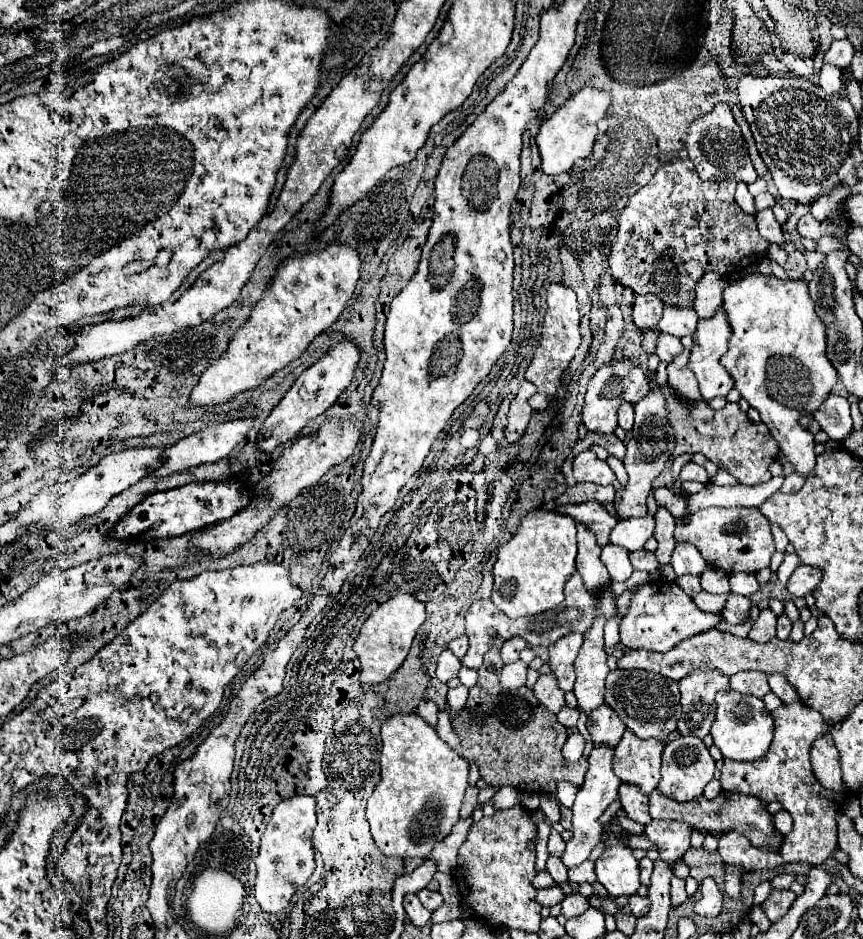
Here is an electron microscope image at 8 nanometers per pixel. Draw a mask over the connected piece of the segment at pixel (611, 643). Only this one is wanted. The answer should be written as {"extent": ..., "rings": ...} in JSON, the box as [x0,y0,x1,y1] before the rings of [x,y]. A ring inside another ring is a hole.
{"extent":[605,617,619,649],"rings":[[[613,617],[605,623],[605,645],[609,649],[615,649],[619,643],[619,617]]]}

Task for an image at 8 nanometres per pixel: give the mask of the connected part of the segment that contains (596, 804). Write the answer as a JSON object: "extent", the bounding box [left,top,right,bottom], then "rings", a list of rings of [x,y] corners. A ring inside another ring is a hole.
{"extent":[561,745,619,867],"rings":[[[601,745],[601,747],[595,747],[591,751],[588,757],[589,767],[587,773],[585,773],[585,781],[577,793],[577,799],[571,807],[573,811],[573,839],[571,839],[571,845],[567,845],[561,861],[565,863],[565,867],[573,867],[573,865],[579,865],[583,863],[591,849],[599,843],[601,839],[601,833],[603,833],[603,825],[599,823],[599,815],[617,799],[617,789],[619,789],[619,779],[615,777],[613,773],[613,757],[614,748],[607,747],[607,745]]]}

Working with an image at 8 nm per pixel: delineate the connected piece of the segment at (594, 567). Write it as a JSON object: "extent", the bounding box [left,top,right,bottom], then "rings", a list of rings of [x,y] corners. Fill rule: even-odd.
{"extent":[577,523,609,595],"rings":[[[577,523],[577,541],[579,541],[577,573],[583,577],[585,589],[597,595],[601,587],[609,581],[609,573],[599,559],[601,547],[595,543],[595,535],[589,529],[585,529],[585,525],[581,523]]]}

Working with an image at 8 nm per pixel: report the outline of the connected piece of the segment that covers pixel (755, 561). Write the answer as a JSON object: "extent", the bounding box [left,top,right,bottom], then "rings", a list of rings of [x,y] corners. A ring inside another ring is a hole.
{"extent":[675,509,775,573],"rings":[[[701,509],[675,525],[675,541],[695,545],[709,565],[727,573],[757,573],[769,565],[775,551],[769,521],[759,509]]]}

